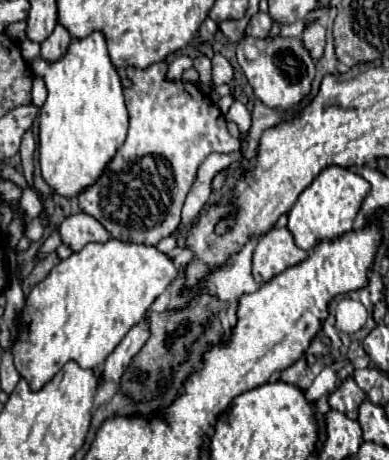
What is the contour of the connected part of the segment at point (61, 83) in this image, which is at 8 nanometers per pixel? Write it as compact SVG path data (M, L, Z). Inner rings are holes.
M92 31L92 35L84 39L74 37L66 49L66 55L62 55L58 61L46 61L42 57L36 57L32 59L30 67L36 77L44 79L44 85L48 89L48 99L40 107L40 133L38 133L42 177L54 191L58 191L64 197L78 195L80 191L96 183L104 167L110 163L110 159L116 155L118 147L126 139L128 111L124 103L122 79L118 75L118 69L110 61L106 49L106 37L102 31Z

